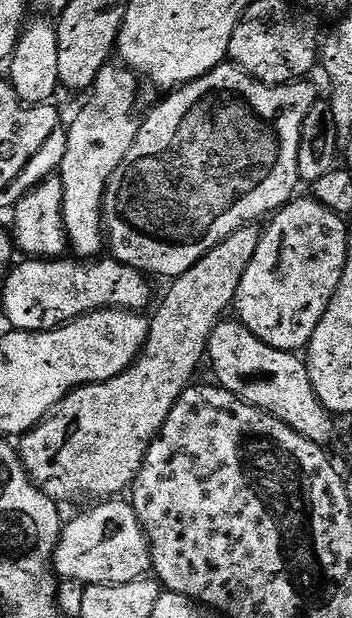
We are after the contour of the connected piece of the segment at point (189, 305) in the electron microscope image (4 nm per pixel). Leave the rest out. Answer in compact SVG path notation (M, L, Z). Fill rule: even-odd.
M258 225L242 226L221 240L221 244L214 246L205 256L201 256L201 260L197 260L189 272L168 285L171 287L160 300L159 307L157 302L155 315L149 318L151 327L147 333L147 342L139 352L139 359L125 372L113 376L113 380L79 386L69 396L65 396L65 400L61 400L61 404L57 404L43 421L18 439L17 449L25 472L56 503L75 502L78 498L111 500L122 495L119 493L122 490L124 493L134 482L145 460L145 452L161 432L169 412L173 412L173 404L177 404L188 386L196 381L195 373L199 365L205 362L209 336L226 315L223 313L232 309L241 276L245 276L245 268L249 268L249 260L253 260L253 252L257 252L260 233Z

